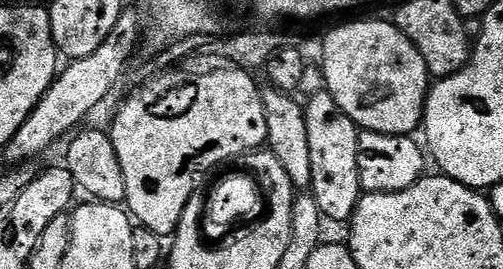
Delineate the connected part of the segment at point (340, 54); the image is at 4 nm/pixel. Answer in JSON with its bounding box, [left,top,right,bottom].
[320,19,432,135]

